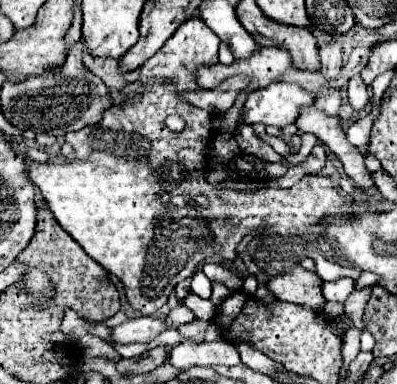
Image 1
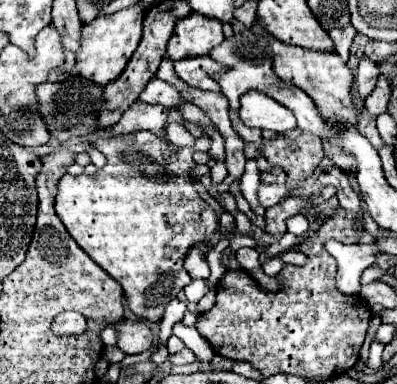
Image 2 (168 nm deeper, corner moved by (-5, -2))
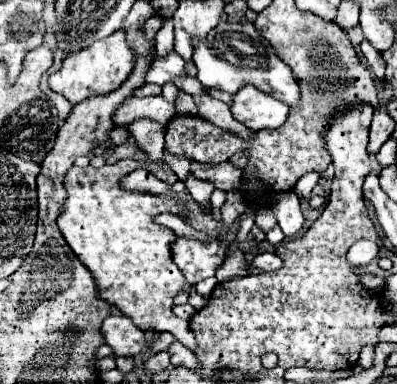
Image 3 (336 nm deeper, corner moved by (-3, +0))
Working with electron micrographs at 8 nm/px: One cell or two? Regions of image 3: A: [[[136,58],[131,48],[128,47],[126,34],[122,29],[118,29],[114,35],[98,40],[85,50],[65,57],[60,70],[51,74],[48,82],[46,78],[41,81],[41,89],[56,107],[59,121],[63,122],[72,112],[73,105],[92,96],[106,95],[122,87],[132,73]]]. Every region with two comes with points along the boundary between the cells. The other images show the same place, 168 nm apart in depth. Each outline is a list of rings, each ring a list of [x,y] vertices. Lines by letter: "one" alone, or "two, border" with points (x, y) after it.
A: two, border (48, 82), (47, 85), (52, 90), (61, 94), (72, 105)

